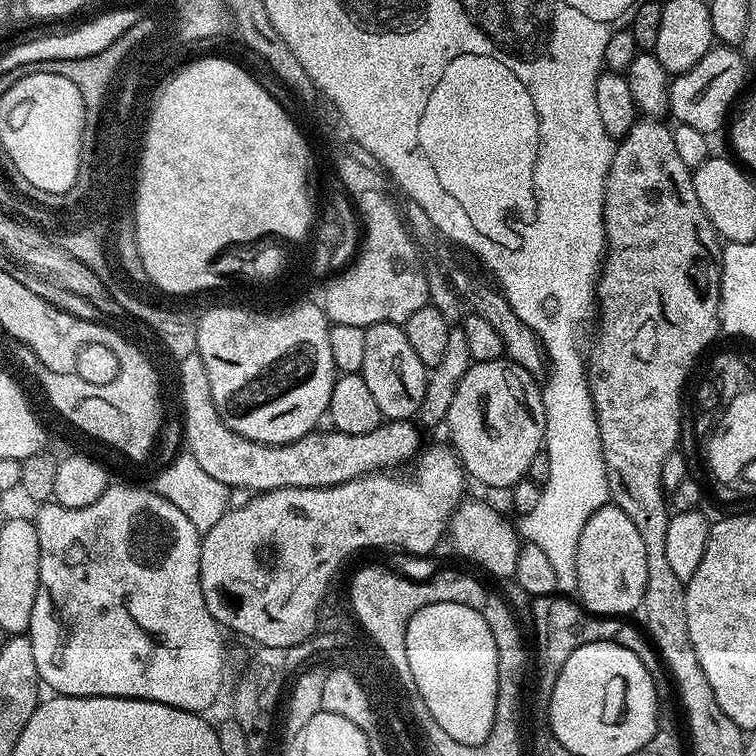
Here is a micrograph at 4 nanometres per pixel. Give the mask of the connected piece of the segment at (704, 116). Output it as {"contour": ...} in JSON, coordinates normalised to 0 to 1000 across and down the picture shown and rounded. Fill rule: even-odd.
{"contour":[[[944,61],[913,93],[898,97],[884,112],[886,153],[894,164],[906,164],[917,172],[943,177],[964,157],[963,147],[984,111],[987,81],[968,61]]]}

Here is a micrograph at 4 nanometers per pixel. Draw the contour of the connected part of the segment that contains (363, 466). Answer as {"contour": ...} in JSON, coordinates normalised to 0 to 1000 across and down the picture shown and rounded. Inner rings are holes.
{"contour":[[[245,519],[245,529],[254,533],[241,550],[243,577],[249,581],[247,597],[253,598],[257,606],[262,606],[262,612],[267,622],[272,622],[272,627],[288,632],[288,638],[294,638],[303,648],[329,646],[329,652],[343,653],[369,646],[440,646],[475,630],[485,630],[504,622],[528,620],[538,615],[558,593],[557,567],[545,556],[505,558],[499,566],[489,569],[489,574],[452,574],[443,569],[433,569],[434,571],[419,569],[382,587],[339,587],[335,582],[310,574],[298,563],[278,519]]]}

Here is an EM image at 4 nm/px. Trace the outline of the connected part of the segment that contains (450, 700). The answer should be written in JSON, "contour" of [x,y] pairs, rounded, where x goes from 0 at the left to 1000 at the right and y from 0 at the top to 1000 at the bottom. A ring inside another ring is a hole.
{"contour":[[[579,796],[574,802],[558,802],[537,828],[536,854],[538,878],[548,894],[548,906],[560,927],[566,927],[566,937],[577,942],[579,960],[590,966],[590,971],[604,974],[614,980],[638,976],[646,959],[646,931],[651,925],[651,914],[661,903],[659,899],[659,860],[653,860],[653,839],[648,839],[648,828],[643,828],[639,808],[622,802],[611,802],[606,796]]]}

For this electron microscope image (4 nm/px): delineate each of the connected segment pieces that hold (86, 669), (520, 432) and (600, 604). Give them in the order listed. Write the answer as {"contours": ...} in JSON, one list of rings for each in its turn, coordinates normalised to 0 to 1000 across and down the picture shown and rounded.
{"contours":[[[[153,638],[144,639],[143,646],[135,653],[135,659],[130,659],[130,664],[119,664],[119,669],[89,672],[73,664],[58,664],[52,668],[52,672],[53,679],[45,683],[45,692],[50,706],[50,728],[53,729],[53,786],[48,791],[45,815],[34,840],[45,854],[45,881],[50,881],[54,901],[62,909],[65,905],[70,917],[82,921],[160,921],[168,926],[209,929],[220,934],[230,934],[235,939],[246,939],[261,944],[274,943],[274,937],[290,923],[291,909],[296,905],[296,847],[291,843],[294,840],[291,824],[282,817],[278,807],[272,807],[272,791],[267,791],[267,770],[265,769],[265,716],[267,706],[259,700],[257,690],[251,690],[251,685],[246,685],[246,680],[241,680],[241,675],[235,675],[235,669],[230,669],[230,664],[220,664],[220,659],[210,656],[200,644],[179,646],[175,640],[153,640]]],[[[663,474],[648,479],[626,479],[611,496],[595,530],[590,557],[591,581],[612,615],[615,626],[646,646],[676,647],[687,635],[694,634],[706,601],[720,591],[720,525],[706,497],[679,476]]],[[[806,664],[799,667],[770,696],[770,706],[765,712],[765,733],[762,734],[762,783],[765,794],[779,810],[795,816],[825,817],[829,810],[836,810],[852,798],[852,782],[857,769],[854,751],[854,722],[849,722],[849,710],[833,685],[828,685],[824,675]]]]}

